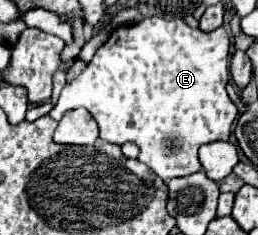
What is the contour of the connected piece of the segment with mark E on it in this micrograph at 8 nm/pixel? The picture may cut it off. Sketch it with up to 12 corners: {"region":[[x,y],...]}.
{"region":[[117,28],[49,116],[83,106],[161,180],[201,168],[237,106],[231,38]]}

